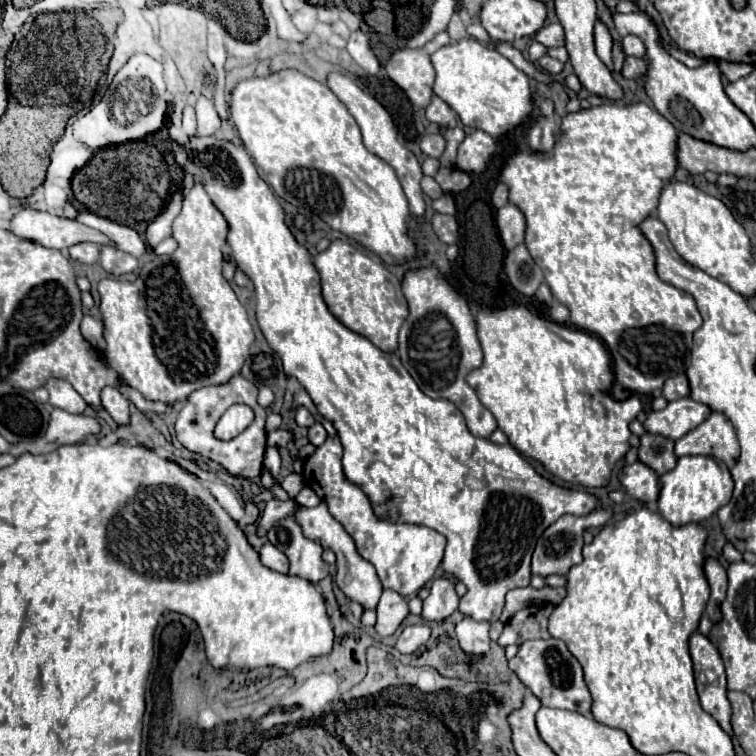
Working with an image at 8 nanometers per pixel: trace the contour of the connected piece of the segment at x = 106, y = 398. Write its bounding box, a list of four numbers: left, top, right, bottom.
[100,386,128,424]

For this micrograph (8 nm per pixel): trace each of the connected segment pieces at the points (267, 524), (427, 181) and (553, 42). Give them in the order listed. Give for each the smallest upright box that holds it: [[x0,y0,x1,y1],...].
[[258,499,299,534],[422,176,444,200],[534,22,564,48]]

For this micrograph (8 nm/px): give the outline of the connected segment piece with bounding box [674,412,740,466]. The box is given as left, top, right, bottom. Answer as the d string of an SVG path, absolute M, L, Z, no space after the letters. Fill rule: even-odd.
M712 412L702 424L698 424L690 432L686 432L680 440L676 440L674 454L714 456L716 460L722 460L728 466L732 466L734 458L740 454L740 446L734 436L732 422L724 414Z

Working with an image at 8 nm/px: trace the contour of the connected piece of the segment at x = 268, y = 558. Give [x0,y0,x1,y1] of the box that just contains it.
[260,542,288,574]

